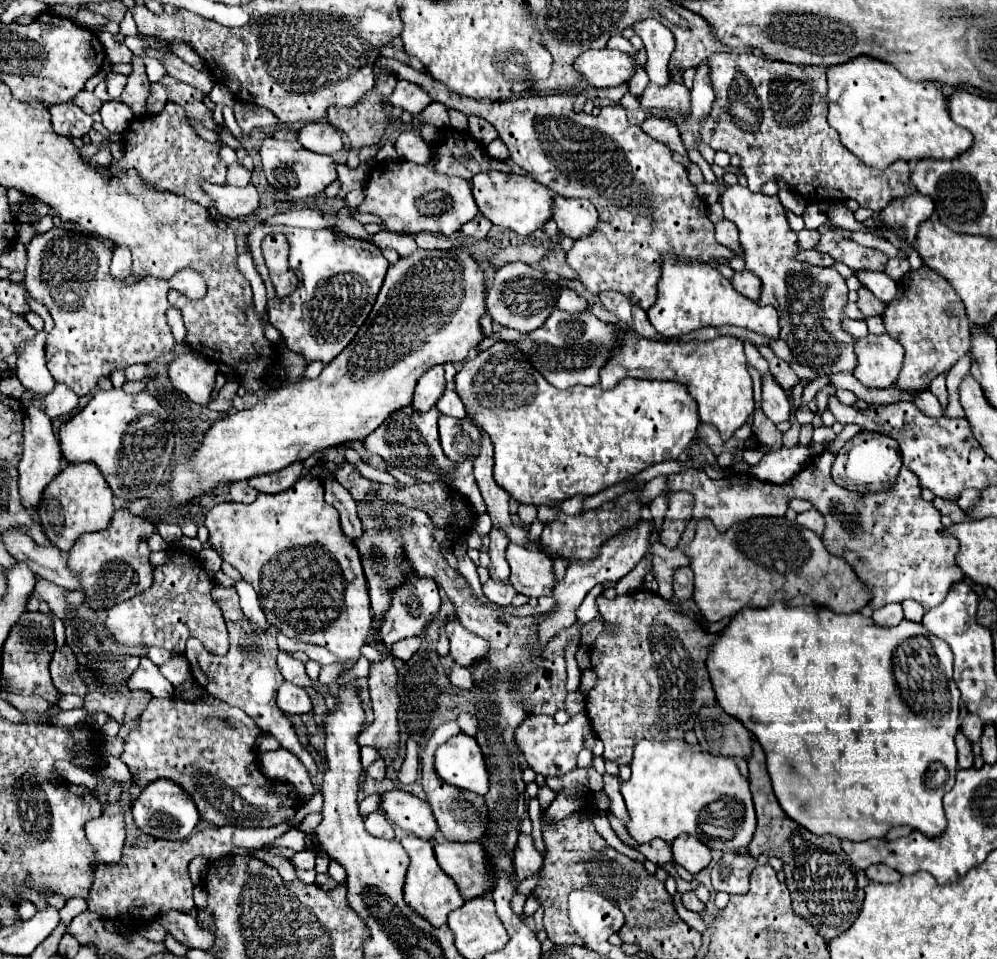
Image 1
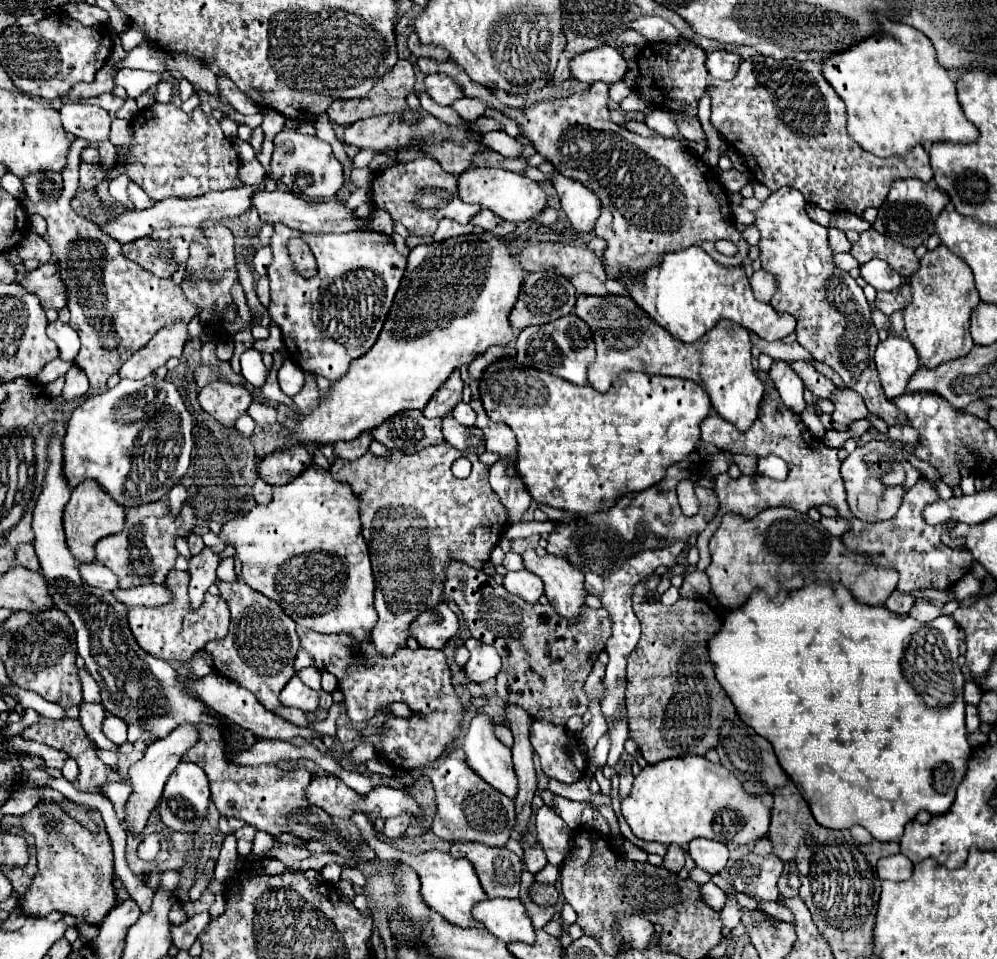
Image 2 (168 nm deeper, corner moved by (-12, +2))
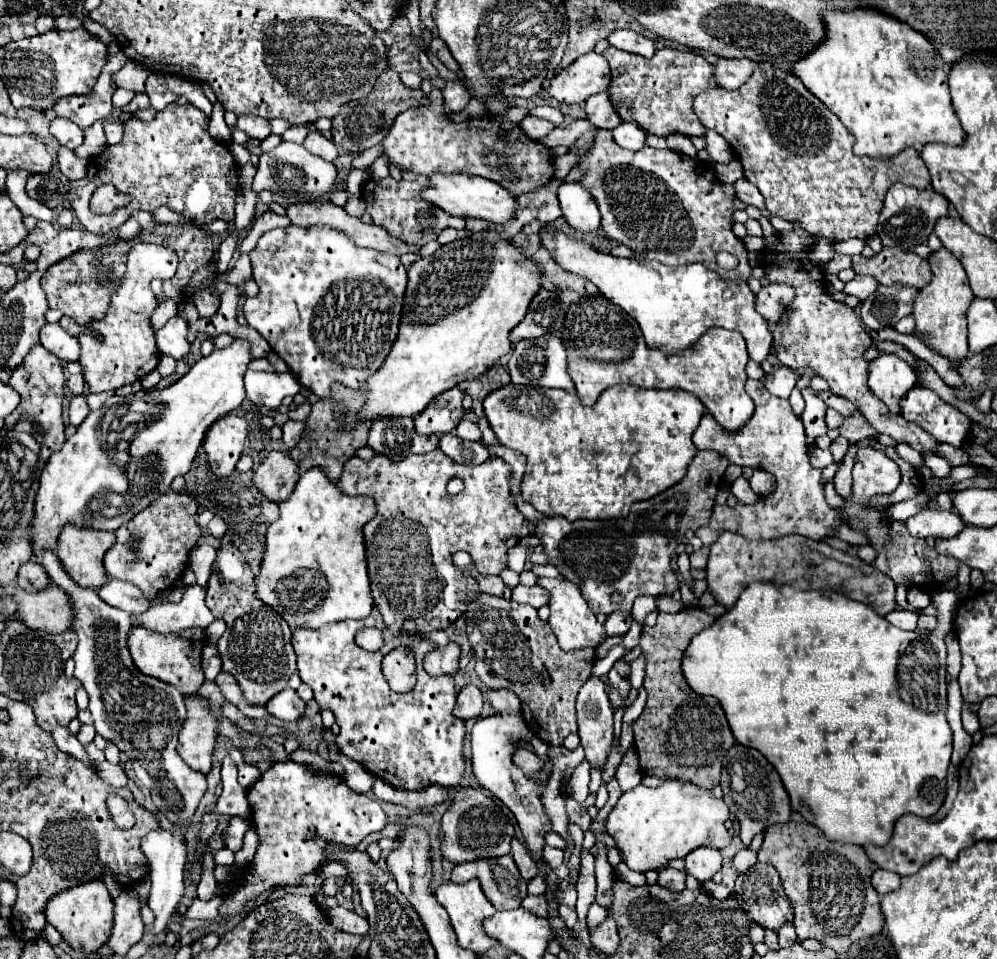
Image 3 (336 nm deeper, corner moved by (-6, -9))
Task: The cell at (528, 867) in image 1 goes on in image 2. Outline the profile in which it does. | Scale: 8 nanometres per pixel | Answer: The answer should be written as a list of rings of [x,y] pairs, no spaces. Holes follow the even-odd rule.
[[[532,838],[526,840],[526,846],[524,846],[524,864],[526,864],[526,868],[532,874],[538,874],[548,864],[546,854],[542,850],[542,844],[538,840],[532,840]]]

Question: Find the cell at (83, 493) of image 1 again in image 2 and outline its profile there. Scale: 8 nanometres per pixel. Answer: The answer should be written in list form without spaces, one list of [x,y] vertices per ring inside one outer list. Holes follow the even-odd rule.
[[[84,480],[76,488],[72,488],[70,500],[64,508],[64,532],[66,544],[76,560],[92,562],[94,560],[94,544],[110,534],[116,534],[124,528],[124,508],[96,482]]]

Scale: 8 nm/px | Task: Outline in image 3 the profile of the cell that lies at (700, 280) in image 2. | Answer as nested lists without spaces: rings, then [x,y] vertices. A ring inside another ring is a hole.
[[[546,231],[542,235],[542,247],[546,247],[554,261],[566,271],[586,277],[600,289],[606,299],[622,307],[640,325],[642,335],[652,349],[680,353],[694,345],[696,339],[710,327],[734,329],[742,333],[750,359],[758,363],[762,363],[772,349],[768,321],[754,309],[756,295],[750,291],[748,283],[722,279],[718,273],[698,263],[668,267],[660,261],[614,257],[594,249],[584,241],[572,239],[566,233]]]

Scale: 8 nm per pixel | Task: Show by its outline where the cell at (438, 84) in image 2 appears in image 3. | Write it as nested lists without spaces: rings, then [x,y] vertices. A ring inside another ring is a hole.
[[[448,81],[448,83],[444,85],[442,93],[444,93],[444,103],[446,103],[452,111],[462,111],[462,109],[468,105],[468,101],[472,99],[468,87],[466,87],[462,81],[460,81],[460,83],[458,83],[458,81]]]

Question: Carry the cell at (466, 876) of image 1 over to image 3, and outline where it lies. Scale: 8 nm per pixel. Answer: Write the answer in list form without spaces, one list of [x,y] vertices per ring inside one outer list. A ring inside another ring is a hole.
[[[512,855],[462,863],[452,869],[450,879],[454,883],[466,883],[470,879],[478,879],[482,883],[482,891],[496,907],[496,911],[516,909],[528,895],[526,881],[522,879],[520,871],[516,871]]]

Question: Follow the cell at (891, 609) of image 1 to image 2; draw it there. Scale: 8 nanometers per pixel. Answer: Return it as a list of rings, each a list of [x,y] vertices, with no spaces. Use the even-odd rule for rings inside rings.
[[[916,600],[916,604],[908,612],[908,616],[914,618],[914,620],[920,620],[920,622],[930,622],[936,616],[940,616],[940,610],[936,606],[932,606],[930,602],[926,602],[926,600]]]

